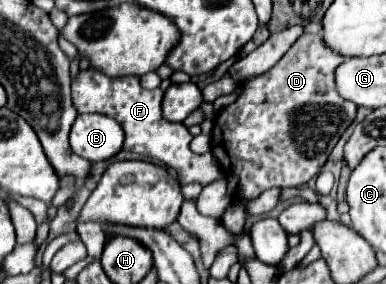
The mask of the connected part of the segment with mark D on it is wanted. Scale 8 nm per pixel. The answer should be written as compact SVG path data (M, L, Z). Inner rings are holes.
M304 33L272 69L268 69L264 75L242 81L238 99L218 111L212 127L212 153L224 173L238 177L238 191L234 203L220 217L222 225L232 235L244 233L244 223L250 217L246 205L260 193L272 187L300 187L310 181L310 177L316 177L320 167L326 163L334 143L356 117L358 107L350 101L344 101L334 87L334 69L340 63L342 55L328 49L322 43L322 35Z

